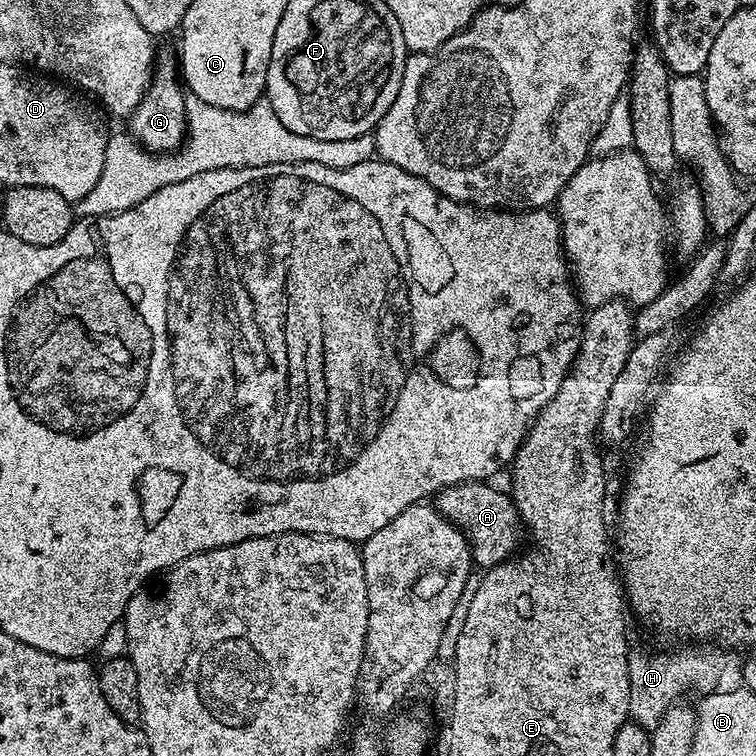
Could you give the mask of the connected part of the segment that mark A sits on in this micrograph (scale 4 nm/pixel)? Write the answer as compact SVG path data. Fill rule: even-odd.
M467 480L442 489L434 497L434 507L468 537L472 546L473 561L479 567L481 564L481 569L484 570L509 559L521 547L520 536L522 540L520 515L511 495L507 491L495 492L490 485L491 483L479 480Z

